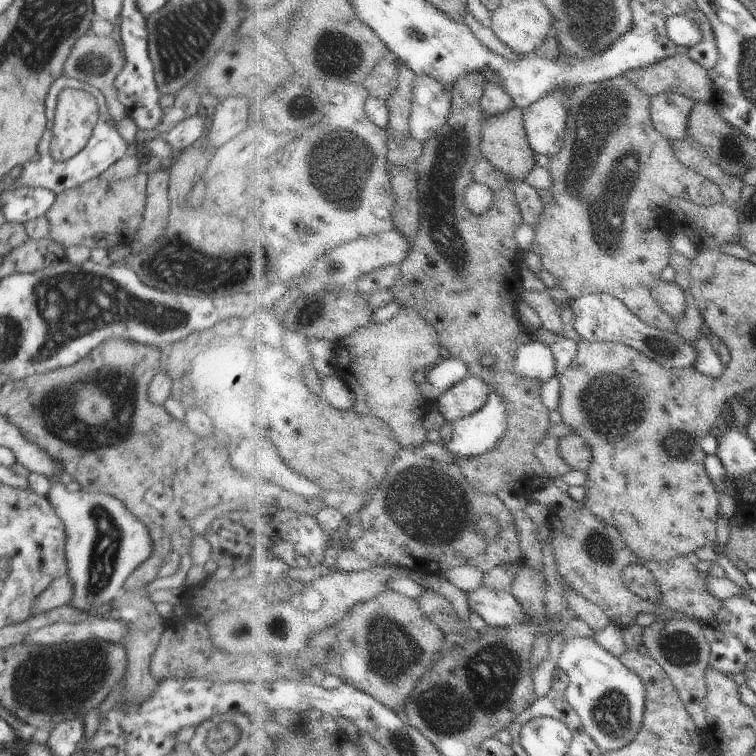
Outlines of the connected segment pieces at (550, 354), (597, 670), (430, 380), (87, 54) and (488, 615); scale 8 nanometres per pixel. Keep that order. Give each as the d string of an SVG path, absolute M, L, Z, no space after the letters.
M540 340L525 343L520 348L516 364L525 376L536 376L546 382L558 374L553 347Z
M577 635L574 639L570 639L559 658L558 666L566 670L571 679L567 692L568 700L580 713L588 732L594 736L594 740L604 751L622 750L632 744L638 738L647 714L648 689L643 677L624 664L621 658L604 648L598 640L594 640L593 636L579 637Z
M457 358L446 359L439 362L430 372L426 381L420 384L424 398L430 403L448 392L454 385L466 380L470 374L470 366Z
M90 31L84 36L81 36L76 42L76 46L70 52L70 58L64 66L64 74L68 78L76 78L76 80L83 81L84 84L91 84L102 92L104 100L107 103L108 112L116 122L120 122L126 117L127 111L124 104L118 100L118 92L115 86L115 78L124 66L124 54L118 49L118 44L110 36L98 36L92 34Z
M484 586L469 593L469 599L471 611L485 618L493 628L518 626L528 620L528 612L513 591L492 590Z

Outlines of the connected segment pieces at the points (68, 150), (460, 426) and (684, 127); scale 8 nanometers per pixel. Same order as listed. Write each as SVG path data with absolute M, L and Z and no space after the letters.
M63 88L59 92L50 142L52 158L57 161L70 160L88 142L95 124L99 121L99 103L91 93L83 89Z
M491 391L490 402L480 412L456 421L453 428L453 436L446 444L457 458L492 452L508 432L504 398Z
M667 92L653 97L652 118L666 138L682 140L689 134L691 114L696 101L683 93Z

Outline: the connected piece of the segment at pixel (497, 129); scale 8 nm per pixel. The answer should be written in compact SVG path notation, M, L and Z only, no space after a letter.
M516 106L514 110L508 110L498 116L485 114L484 142L482 142L483 156L498 170L510 176L512 180L523 183L531 172L537 167L536 150L532 148L530 138L525 125L526 110Z

